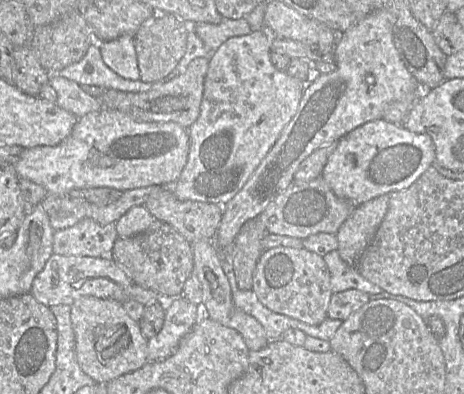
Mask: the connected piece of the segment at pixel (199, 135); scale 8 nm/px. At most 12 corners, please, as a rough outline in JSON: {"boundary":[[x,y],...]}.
{"boundary":[[265,29],[209,58],[182,201],[228,203],[306,83]]}

